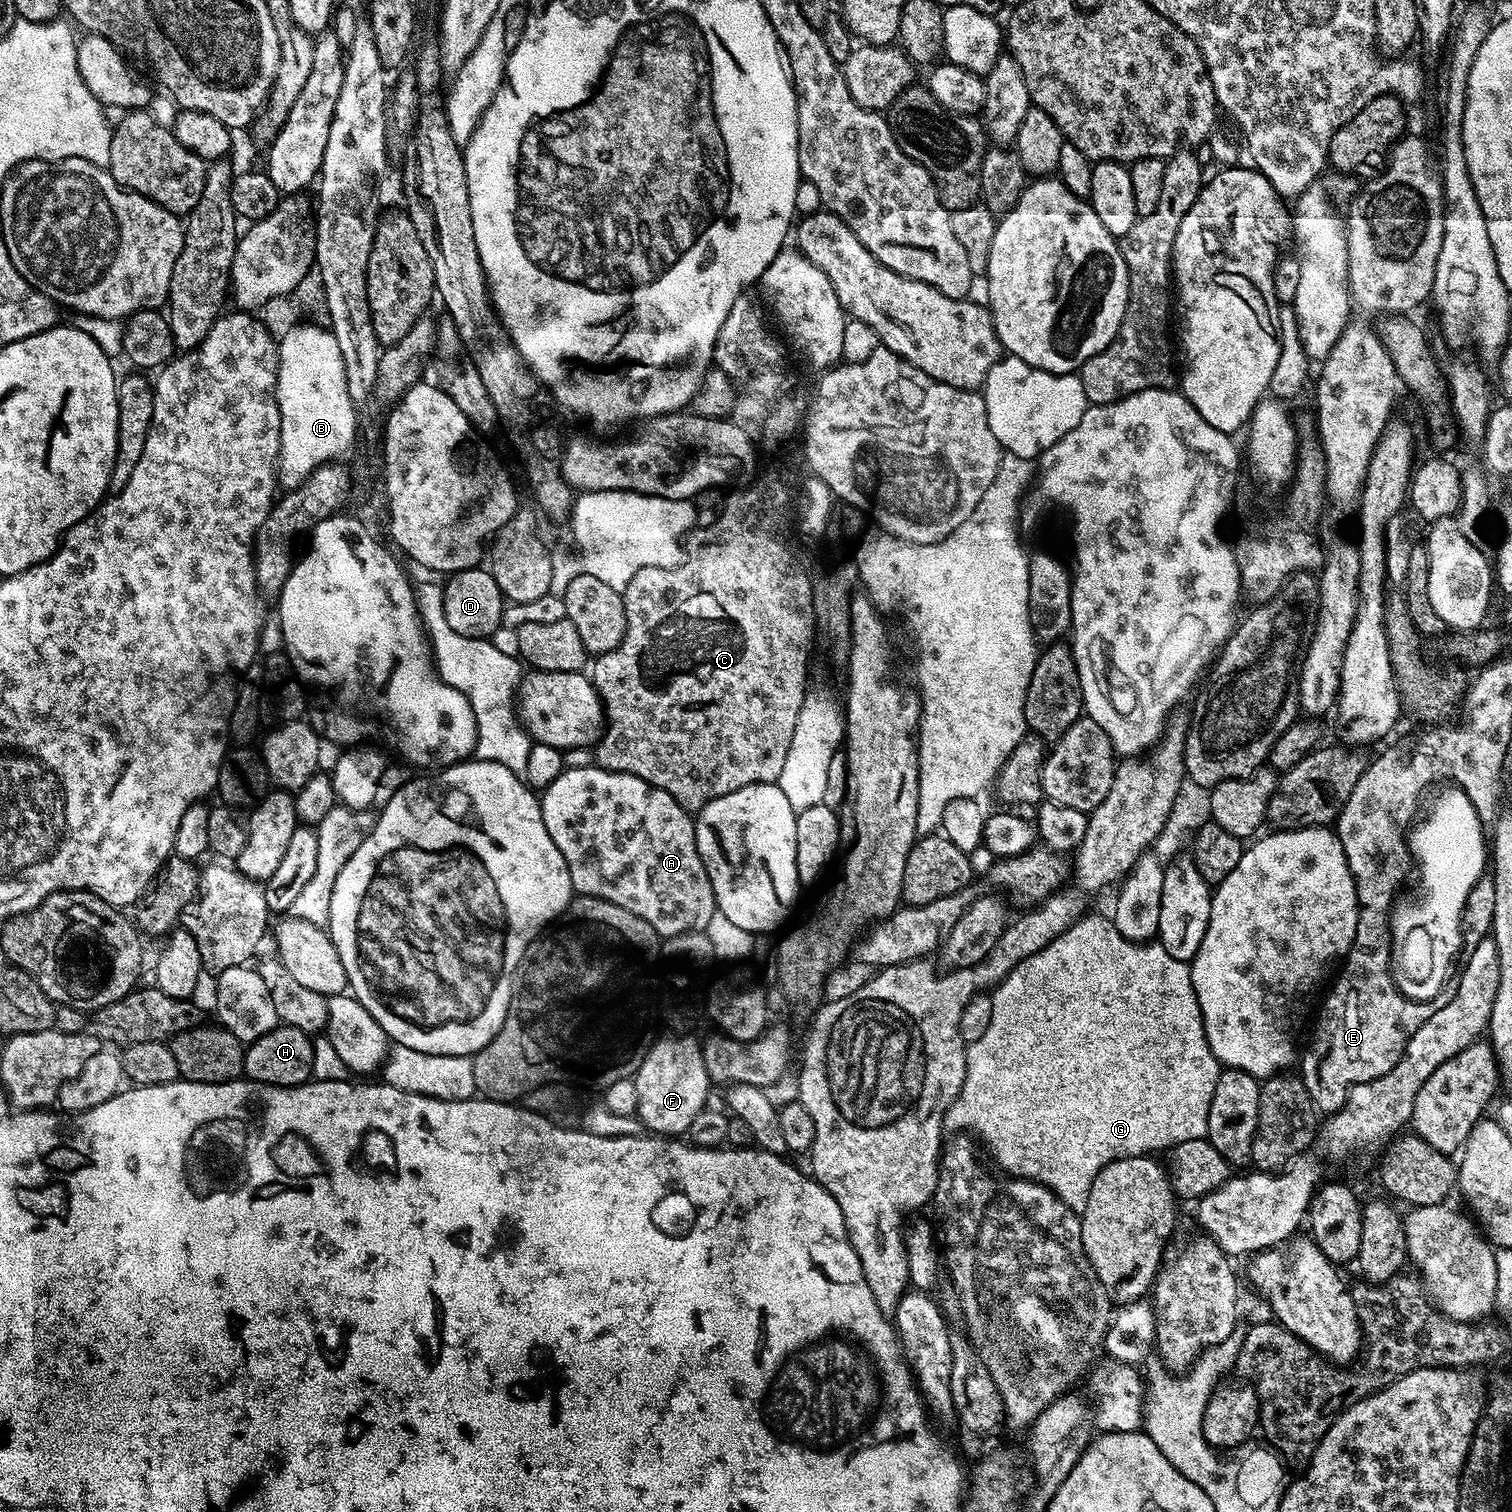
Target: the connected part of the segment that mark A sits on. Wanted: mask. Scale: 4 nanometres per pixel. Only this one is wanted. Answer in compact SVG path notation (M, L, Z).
M568 766L565 767L562 774L558 774L558 778L554 778L554 782L550 782L547 788L543 789L540 796L540 809L542 810L542 822L546 822L546 830L550 830L550 838L554 838L554 846L558 846L558 850L562 850L562 858L566 858L573 893L602 898L606 902L614 902L618 906L622 906L622 910L630 910L630 914L638 914L638 918L642 918L646 922L650 922L650 926L654 926L656 935L661 938L686 934L687 932L705 931L708 923L717 912L714 890L710 886L706 866L698 854L696 826L693 817L681 804L674 802L674 798L670 798L670 794L666 794L666 790L658 790L634 774L611 772L595 766L589 766L589 768Z

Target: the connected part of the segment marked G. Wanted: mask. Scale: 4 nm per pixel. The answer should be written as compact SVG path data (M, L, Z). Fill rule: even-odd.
M1088 914L1066 929L1063 936L1038 950L1038 954L1030 954L1030 958L1018 962L1009 976L996 985L991 997L994 1002L994 1018L990 1018L986 1034L982 1034L978 1042L967 1045L966 1078L958 1098L948 1107L946 1120L956 1130L963 1130L978 1138L983 1147L985 1144L989 1154L996 1159L995 1167L1001 1173L1040 1183L1049 1188L1070 1210L1079 1214L1086 1210L1094 1178L1098 1178L1098 1174L1110 1162L1131 1156L1160 1154L1163 1148L1171 1150L1182 1142L1207 1137L1210 1106L1214 1102L1222 1065L1214 1058L1210 1042L1206 1042L1206 1030L1198 998L1194 994L1191 967L1185 961L1166 954L1159 942L1127 940L1107 915Z

